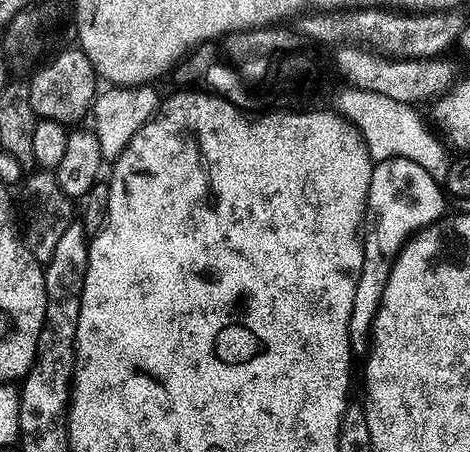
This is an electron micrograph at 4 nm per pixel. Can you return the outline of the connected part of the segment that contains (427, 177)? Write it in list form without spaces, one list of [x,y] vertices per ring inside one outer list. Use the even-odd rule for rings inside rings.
[[[395,156],[393,160],[379,161],[373,167],[372,185],[368,191],[366,227],[362,232],[364,269],[360,275],[360,285],[354,294],[354,310],[350,310],[348,333],[353,353],[367,353],[372,323],[378,314],[396,255],[416,233],[429,228],[445,215],[444,196],[446,197],[446,192],[441,181],[435,180],[425,168],[418,166],[418,162]]]

